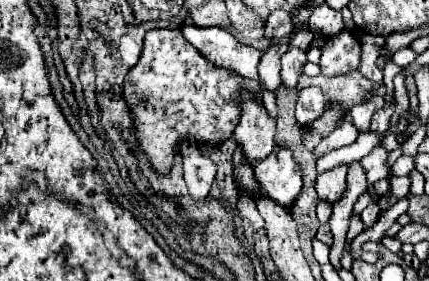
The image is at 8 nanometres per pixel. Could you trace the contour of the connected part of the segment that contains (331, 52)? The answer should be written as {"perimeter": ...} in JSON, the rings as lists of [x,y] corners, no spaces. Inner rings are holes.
{"perimeter":[[[341,31],[339,35],[331,37],[329,43],[323,47],[319,67],[321,73],[329,77],[345,75],[359,67],[359,59],[361,59],[359,41],[349,31]]]}

